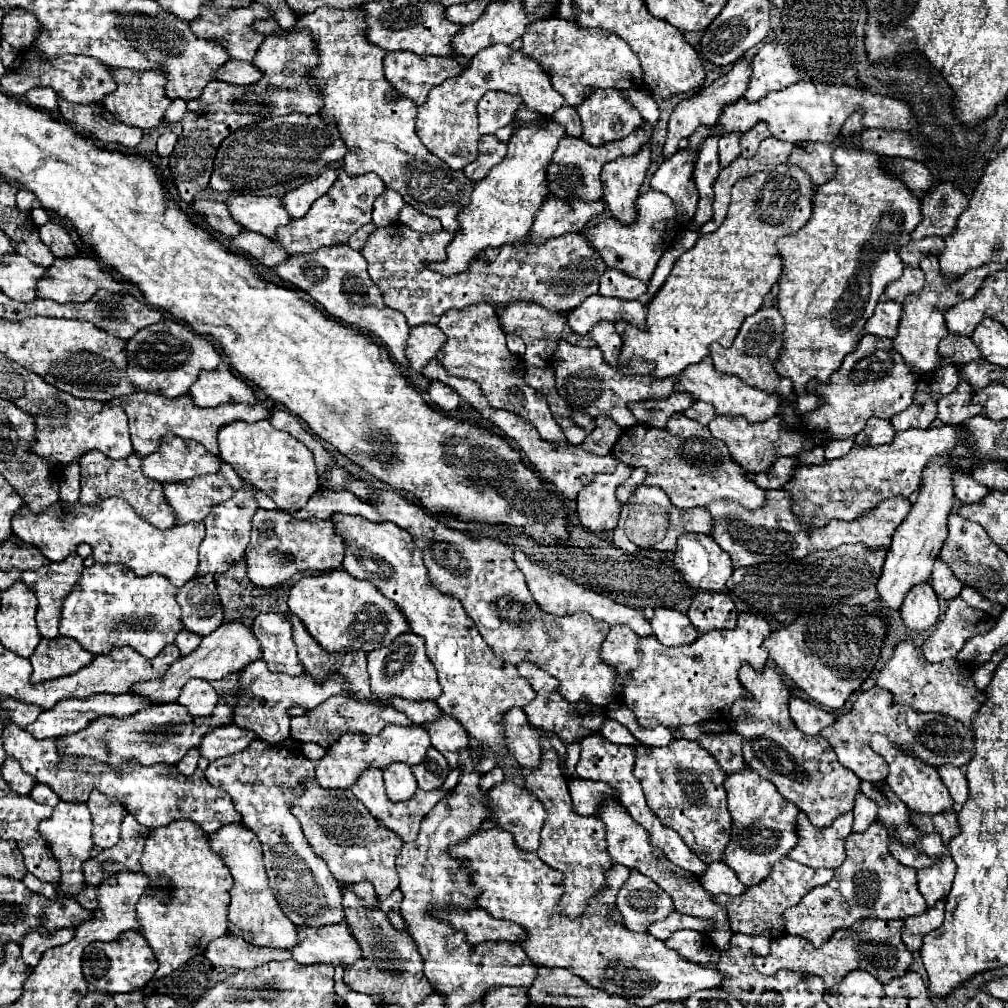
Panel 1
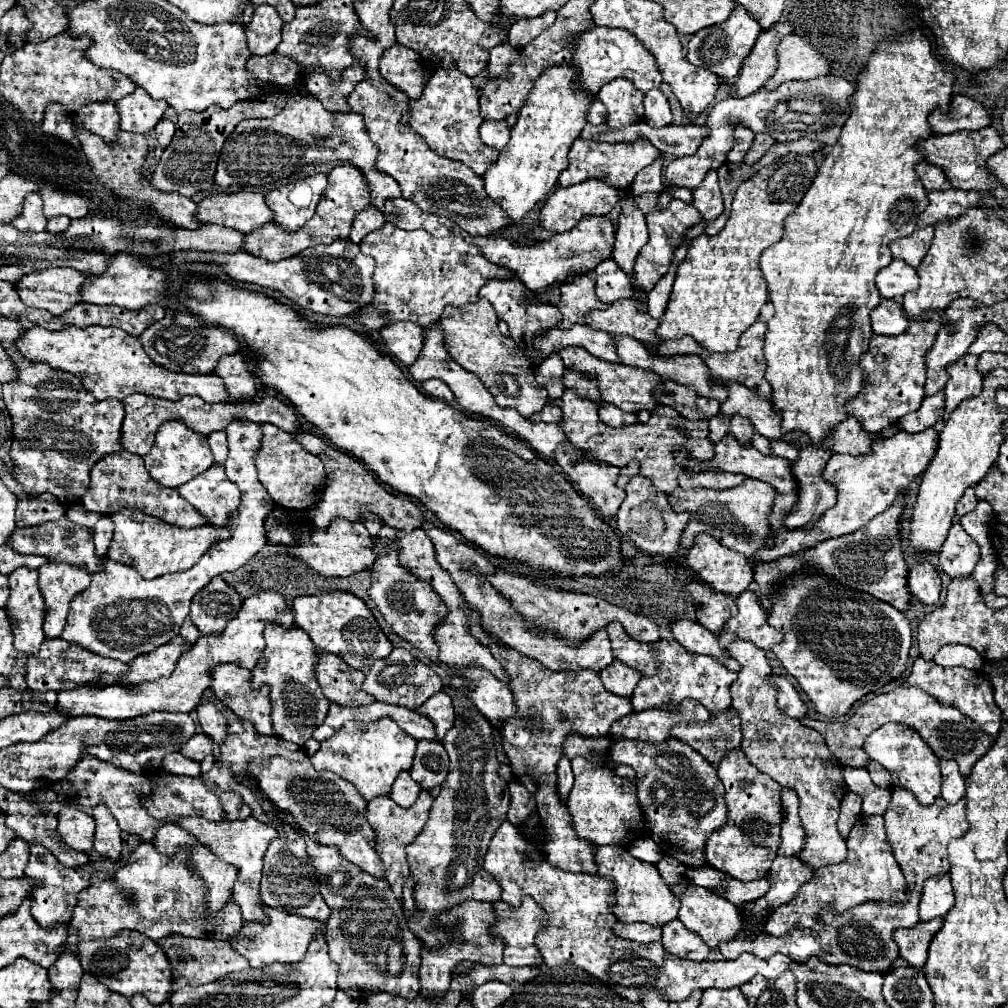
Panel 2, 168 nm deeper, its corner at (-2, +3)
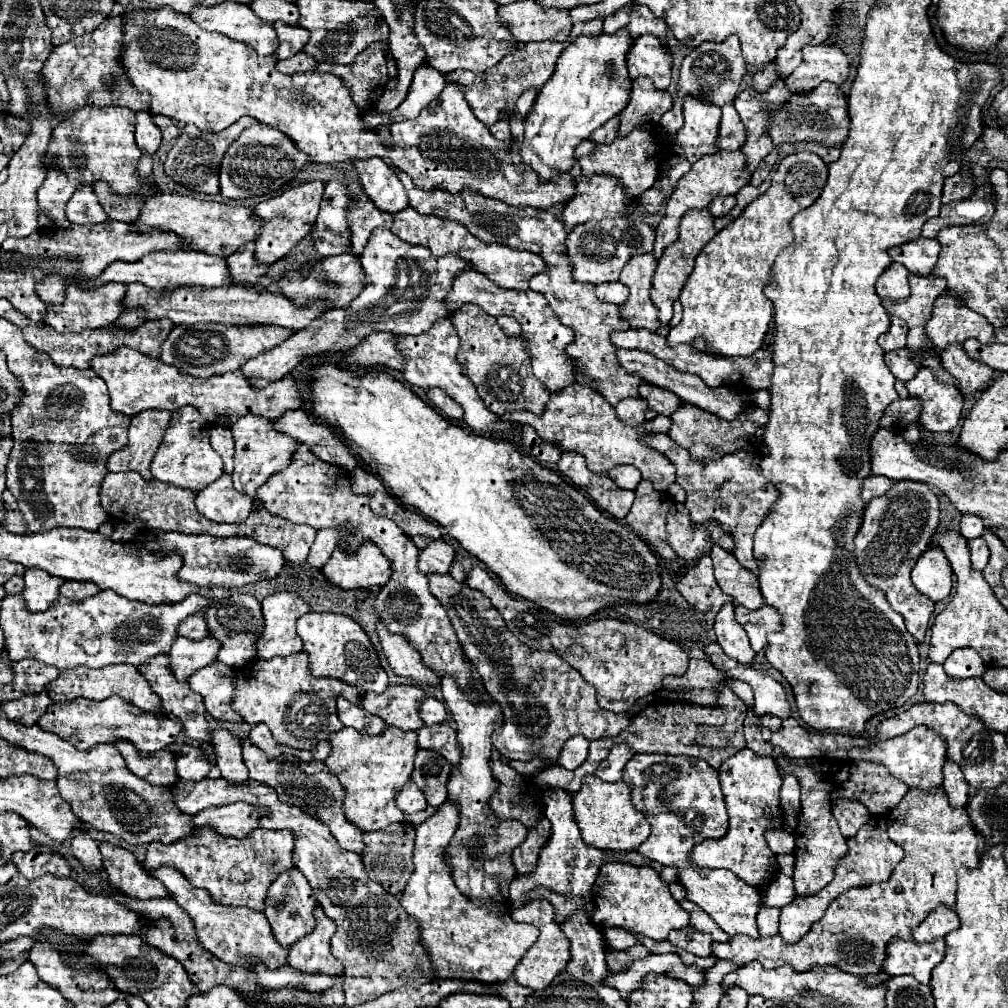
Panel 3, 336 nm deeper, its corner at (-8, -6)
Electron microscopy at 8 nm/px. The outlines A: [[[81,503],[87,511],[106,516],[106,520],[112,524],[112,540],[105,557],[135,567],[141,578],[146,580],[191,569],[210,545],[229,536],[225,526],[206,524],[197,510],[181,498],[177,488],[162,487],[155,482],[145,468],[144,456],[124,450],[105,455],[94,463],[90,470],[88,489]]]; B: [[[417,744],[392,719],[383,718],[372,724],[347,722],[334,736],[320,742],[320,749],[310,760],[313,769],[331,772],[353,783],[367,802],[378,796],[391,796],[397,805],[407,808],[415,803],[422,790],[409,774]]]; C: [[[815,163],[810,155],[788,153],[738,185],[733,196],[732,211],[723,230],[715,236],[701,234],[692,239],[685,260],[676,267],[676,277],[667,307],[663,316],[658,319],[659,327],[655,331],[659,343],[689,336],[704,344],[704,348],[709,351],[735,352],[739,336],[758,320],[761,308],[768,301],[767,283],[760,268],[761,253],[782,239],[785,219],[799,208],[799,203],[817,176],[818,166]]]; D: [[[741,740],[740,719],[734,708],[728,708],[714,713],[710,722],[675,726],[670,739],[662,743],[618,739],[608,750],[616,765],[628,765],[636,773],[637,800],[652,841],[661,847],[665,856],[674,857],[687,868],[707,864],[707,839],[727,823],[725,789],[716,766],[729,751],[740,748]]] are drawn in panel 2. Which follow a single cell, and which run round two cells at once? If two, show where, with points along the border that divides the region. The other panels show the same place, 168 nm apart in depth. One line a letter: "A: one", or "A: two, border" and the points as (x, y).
A: two, border (105, 515), (109, 511), (130, 507), (162, 518), (166, 522), (181, 528), (205, 524)
B: two, border (408, 771), (406, 769), (401, 770), (395, 776), (389, 790), (390, 795)
C: one
D: two, border (671, 737), (683, 740), (715, 766)

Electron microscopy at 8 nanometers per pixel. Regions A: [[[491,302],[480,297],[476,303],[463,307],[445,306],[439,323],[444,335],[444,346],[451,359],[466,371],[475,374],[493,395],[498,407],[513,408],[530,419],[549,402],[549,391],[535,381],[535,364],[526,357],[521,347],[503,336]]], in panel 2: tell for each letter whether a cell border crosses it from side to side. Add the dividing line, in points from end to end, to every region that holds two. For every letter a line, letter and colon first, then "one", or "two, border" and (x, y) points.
A: one

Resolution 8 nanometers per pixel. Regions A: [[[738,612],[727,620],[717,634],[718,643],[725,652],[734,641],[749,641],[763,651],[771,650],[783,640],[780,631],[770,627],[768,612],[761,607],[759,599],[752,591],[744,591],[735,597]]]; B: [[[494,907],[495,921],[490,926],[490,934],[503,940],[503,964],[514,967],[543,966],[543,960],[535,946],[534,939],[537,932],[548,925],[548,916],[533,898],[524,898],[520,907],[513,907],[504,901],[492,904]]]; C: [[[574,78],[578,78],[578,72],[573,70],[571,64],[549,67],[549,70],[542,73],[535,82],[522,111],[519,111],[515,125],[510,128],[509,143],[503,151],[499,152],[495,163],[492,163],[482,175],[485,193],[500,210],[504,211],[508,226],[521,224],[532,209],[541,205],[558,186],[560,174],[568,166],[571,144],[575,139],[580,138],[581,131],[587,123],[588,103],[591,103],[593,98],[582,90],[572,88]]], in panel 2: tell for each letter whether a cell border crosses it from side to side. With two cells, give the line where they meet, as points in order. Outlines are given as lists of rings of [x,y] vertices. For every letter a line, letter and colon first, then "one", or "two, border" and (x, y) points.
A: one
B: one
C: one

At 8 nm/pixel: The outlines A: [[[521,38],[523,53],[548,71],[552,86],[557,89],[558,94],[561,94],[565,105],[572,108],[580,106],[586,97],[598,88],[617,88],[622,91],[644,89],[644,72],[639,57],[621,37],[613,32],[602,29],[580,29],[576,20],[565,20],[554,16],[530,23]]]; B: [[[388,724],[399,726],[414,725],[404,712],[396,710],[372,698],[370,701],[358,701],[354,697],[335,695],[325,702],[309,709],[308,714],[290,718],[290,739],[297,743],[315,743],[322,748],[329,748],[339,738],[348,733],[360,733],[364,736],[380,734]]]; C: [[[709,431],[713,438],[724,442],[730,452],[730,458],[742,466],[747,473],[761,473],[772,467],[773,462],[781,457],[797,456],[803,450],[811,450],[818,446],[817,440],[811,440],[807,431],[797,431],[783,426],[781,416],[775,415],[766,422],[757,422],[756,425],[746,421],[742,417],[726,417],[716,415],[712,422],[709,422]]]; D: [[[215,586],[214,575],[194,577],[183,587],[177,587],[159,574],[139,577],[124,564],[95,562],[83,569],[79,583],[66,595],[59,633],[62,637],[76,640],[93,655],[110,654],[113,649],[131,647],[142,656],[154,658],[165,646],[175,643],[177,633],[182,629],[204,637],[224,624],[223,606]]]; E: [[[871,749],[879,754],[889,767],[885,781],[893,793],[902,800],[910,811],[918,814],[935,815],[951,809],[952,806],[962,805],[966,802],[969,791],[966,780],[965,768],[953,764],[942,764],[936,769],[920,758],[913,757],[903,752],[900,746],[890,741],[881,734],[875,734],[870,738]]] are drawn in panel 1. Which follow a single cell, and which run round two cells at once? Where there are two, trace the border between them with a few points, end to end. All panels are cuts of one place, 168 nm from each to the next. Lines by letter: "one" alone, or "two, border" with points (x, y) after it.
A: one
B: one
C: one
D: two, border (178, 587), (175, 598), (181, 611), (180, 621), (184, 628)
E: two, border (936, 768), (938, 776), (950, 798), (955, 803)

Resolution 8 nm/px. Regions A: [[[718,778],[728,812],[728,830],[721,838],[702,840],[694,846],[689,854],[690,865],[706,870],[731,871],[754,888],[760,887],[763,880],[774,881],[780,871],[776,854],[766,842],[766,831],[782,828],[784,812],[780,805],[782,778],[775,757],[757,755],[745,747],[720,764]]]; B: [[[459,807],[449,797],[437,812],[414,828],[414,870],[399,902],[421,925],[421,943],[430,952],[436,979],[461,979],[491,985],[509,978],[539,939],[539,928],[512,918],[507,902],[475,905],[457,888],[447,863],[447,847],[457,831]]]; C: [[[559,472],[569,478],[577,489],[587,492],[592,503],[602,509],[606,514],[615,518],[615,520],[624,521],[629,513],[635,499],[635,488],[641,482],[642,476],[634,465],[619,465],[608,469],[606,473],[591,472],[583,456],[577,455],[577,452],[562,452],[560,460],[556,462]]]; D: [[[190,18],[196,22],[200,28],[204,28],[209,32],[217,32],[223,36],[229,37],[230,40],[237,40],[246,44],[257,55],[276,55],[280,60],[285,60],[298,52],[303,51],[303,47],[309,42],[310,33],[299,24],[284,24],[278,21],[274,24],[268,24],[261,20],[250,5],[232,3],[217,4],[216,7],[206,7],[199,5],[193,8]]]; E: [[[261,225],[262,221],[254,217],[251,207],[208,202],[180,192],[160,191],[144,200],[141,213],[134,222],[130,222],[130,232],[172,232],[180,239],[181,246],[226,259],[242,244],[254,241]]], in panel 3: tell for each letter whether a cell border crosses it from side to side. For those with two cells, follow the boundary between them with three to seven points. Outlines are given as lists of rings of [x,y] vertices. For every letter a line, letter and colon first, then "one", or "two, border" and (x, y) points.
A: one
B: one
C: two, border (606, 473), (619, 487), (633, 491)
D: two, border (272, 24), (279, 43), (274, 54)
E: one

